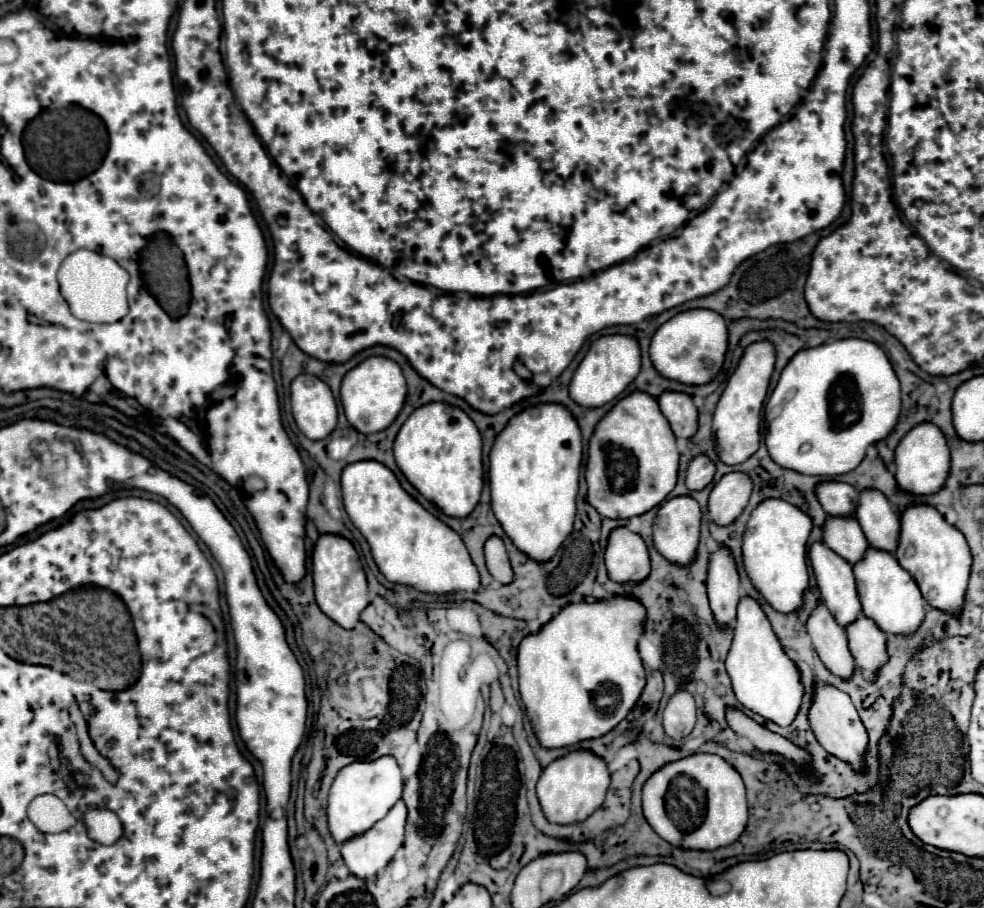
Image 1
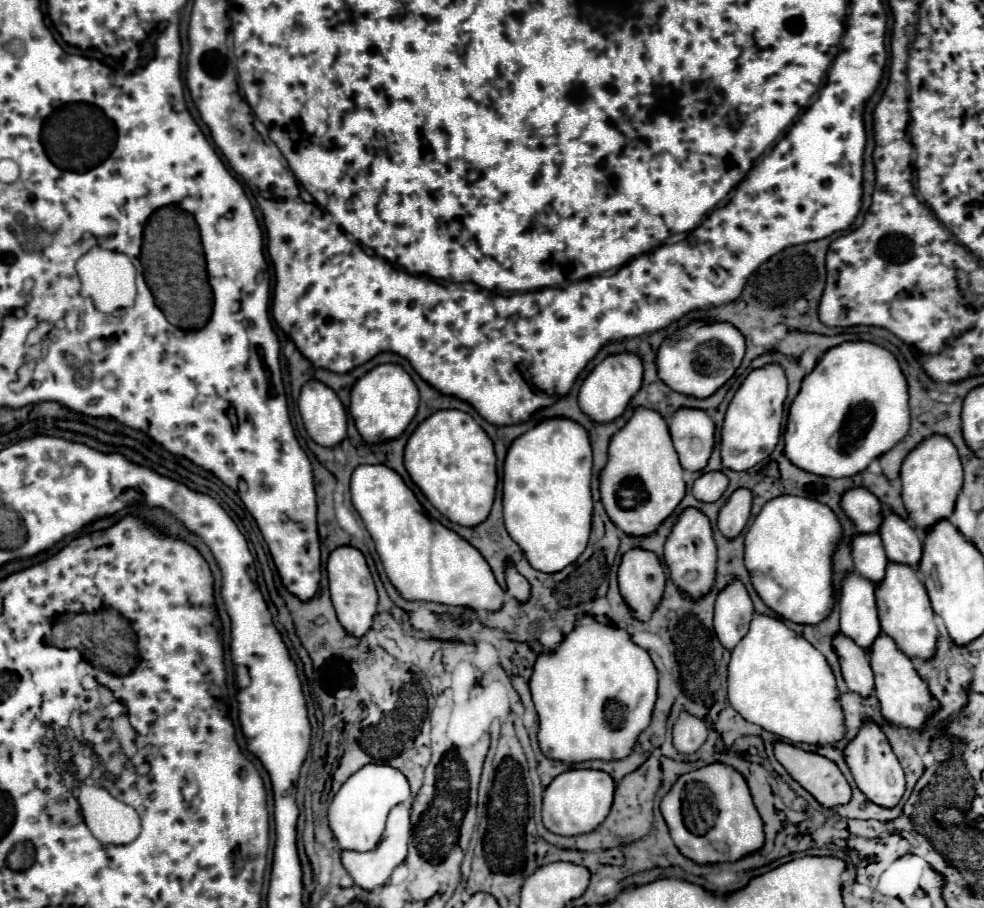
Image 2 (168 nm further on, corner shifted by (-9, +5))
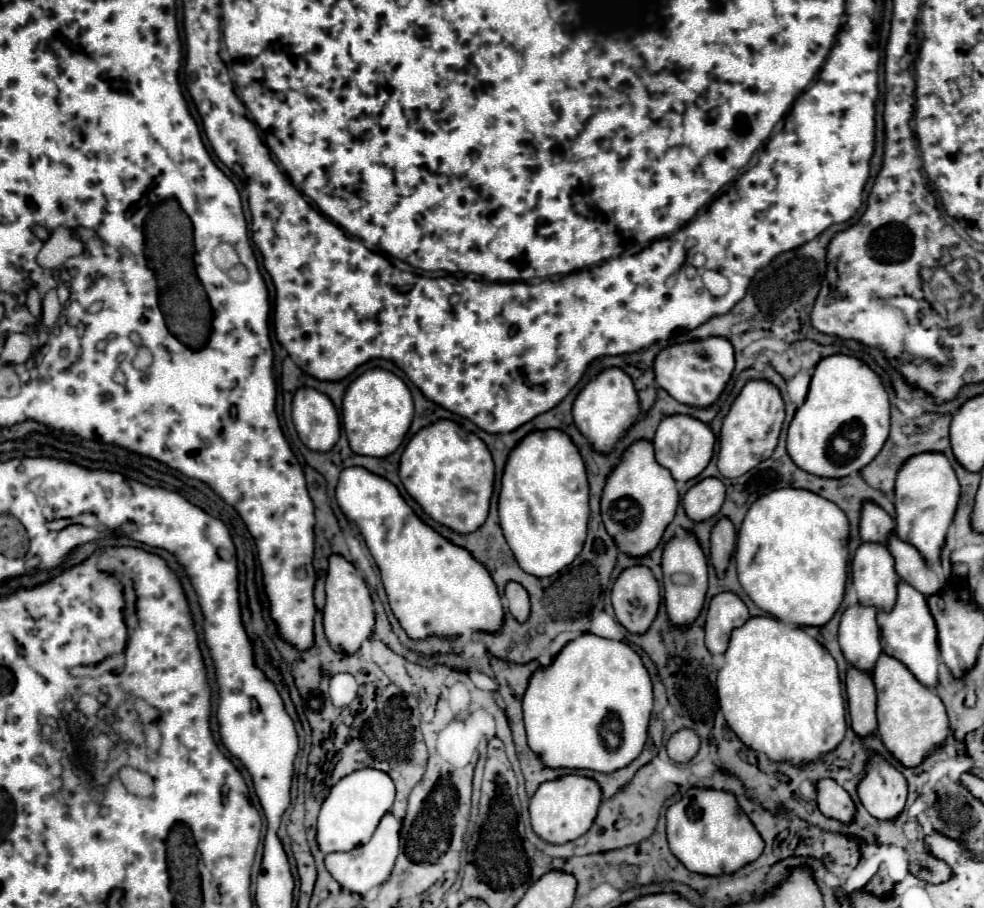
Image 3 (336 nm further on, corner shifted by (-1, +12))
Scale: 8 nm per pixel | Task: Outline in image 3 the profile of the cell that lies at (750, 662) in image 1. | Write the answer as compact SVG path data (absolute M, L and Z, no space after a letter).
M750 617L742 627L738 627L736 631L732 631L732 639L730 639L730 647L724 655L724 667L718 671L718 701L720 701L720 709L724 713L724 719L728 723L728 727L736 733L736 737L752 751L770 757L772 761L784 761L784 763L792 763L792 765L808 765L812 761L818 761L822 755L834 751L840 741L844 739L846 733L846 707L844 707L844 697L842 697L842 687L840 687L840 675L838 675L838 665L834 661L834 657L826 651L826 647L822 643L818 643L814 637L806 635L802 629L798 627L790 627L784 621L778 621L774 617Z

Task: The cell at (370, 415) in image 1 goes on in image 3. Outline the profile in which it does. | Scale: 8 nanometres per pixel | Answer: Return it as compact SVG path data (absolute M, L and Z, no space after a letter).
M372 369L360 375L344 395L342 421L350 449L356 455L366 457L388 457L404 441L414 415L414 403L408 387L396 375L384 369Z

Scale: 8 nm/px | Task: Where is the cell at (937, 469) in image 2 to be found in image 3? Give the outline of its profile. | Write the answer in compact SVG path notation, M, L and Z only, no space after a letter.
M920 453L910 457L898 473L894 491L898 539L916 547L926 563L940 561L940 551L946 543L946 533L954 519L958 501L960 485L950 461L942 453Z

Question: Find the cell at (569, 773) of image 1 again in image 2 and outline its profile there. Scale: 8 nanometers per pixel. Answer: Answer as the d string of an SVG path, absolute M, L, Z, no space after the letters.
M568 770L556 776L544 792L544 806L542 806L542 822L544 826L562 836L576 836L594 830L610 812L612 798L614 798L616 782L608 772L602 770Z

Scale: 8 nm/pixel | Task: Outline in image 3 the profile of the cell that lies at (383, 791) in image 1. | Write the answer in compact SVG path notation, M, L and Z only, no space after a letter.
M360 769L352 775L346 775L330 789L330 795L322 803L318 825L316 825L316 841L322 853L334 851L352 851L370 841L384 813L390 811L394 803L394 783L384 771L376 769Z

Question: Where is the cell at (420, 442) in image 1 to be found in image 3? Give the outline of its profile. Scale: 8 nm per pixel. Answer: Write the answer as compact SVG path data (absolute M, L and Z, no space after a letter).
M442 419L420 429L404 447L398 475L410 497L436 523L460 535L468 535L484 525L494 493L492 455L482 439L464 431L458 423Z

